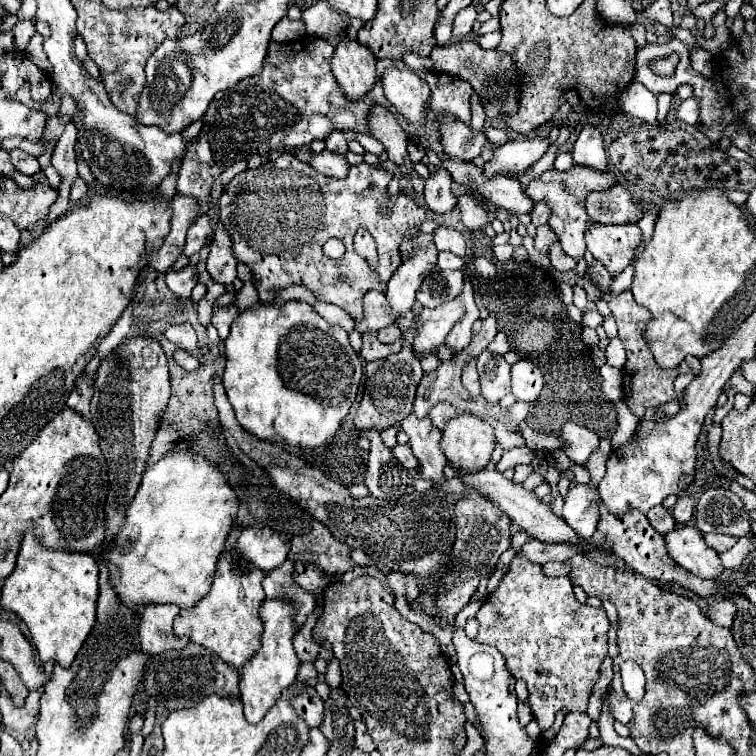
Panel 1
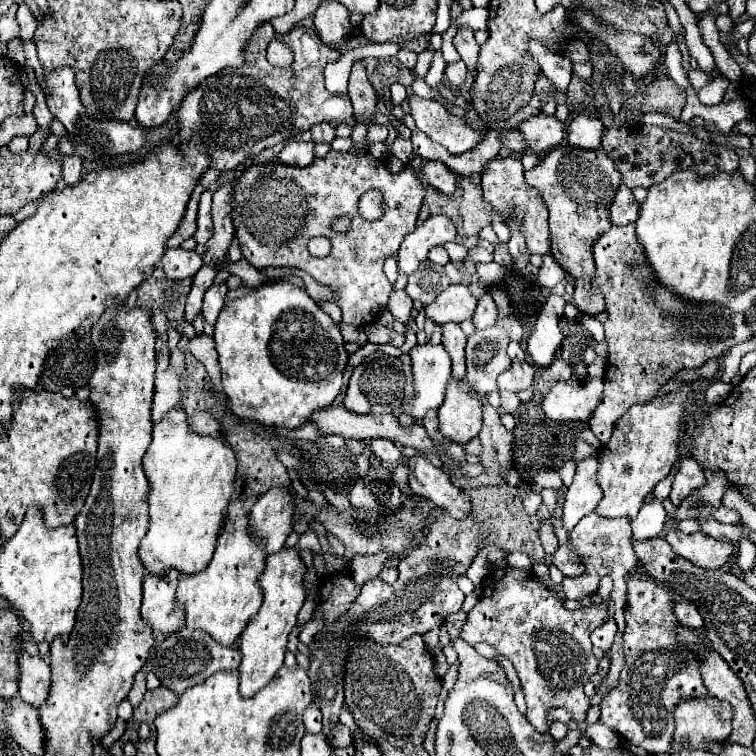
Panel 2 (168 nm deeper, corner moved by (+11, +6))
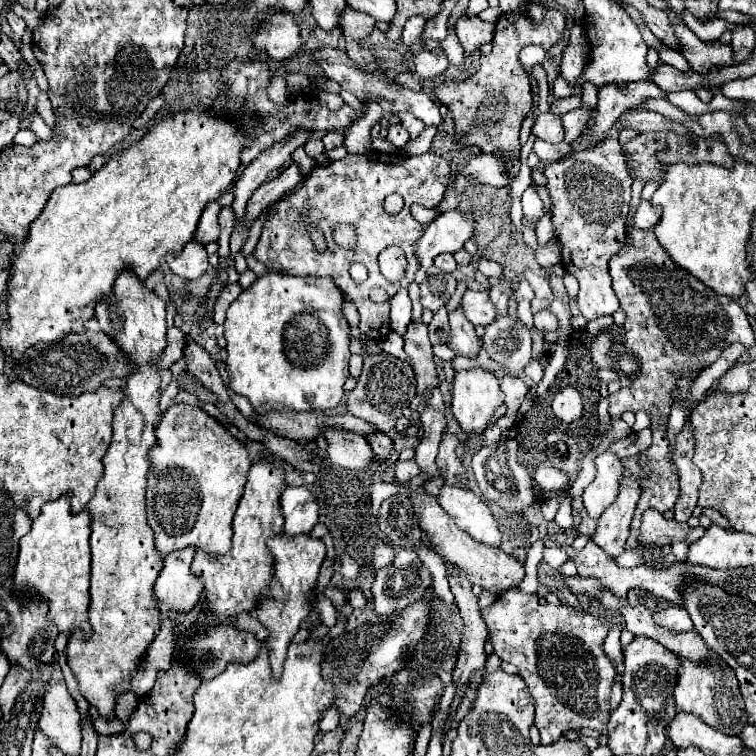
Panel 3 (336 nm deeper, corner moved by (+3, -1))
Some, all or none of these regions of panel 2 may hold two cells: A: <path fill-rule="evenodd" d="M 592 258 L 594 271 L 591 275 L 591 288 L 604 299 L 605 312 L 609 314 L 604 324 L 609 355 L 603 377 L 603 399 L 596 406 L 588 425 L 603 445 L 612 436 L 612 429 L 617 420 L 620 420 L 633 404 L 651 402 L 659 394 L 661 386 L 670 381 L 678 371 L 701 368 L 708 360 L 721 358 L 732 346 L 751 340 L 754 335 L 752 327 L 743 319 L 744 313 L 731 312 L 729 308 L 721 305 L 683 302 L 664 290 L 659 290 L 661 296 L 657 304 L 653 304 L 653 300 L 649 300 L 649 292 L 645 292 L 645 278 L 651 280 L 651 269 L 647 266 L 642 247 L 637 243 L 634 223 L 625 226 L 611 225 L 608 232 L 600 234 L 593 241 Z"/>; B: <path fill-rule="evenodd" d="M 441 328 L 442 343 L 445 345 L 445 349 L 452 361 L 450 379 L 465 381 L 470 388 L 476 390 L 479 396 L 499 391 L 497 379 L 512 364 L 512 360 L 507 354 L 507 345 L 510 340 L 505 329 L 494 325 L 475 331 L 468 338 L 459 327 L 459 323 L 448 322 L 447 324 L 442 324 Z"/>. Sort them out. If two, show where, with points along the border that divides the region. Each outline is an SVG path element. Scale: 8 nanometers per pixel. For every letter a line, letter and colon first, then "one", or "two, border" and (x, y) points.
A: one
B: two, border (467, 337), (464, 347), (464, 380)

